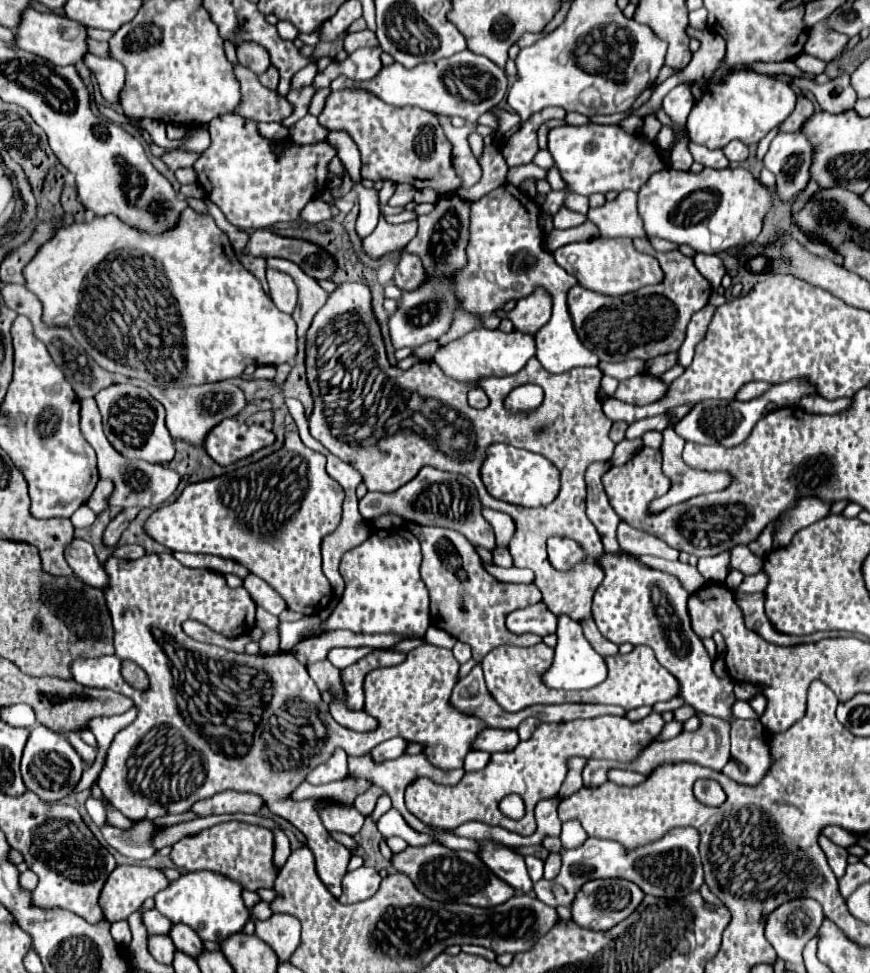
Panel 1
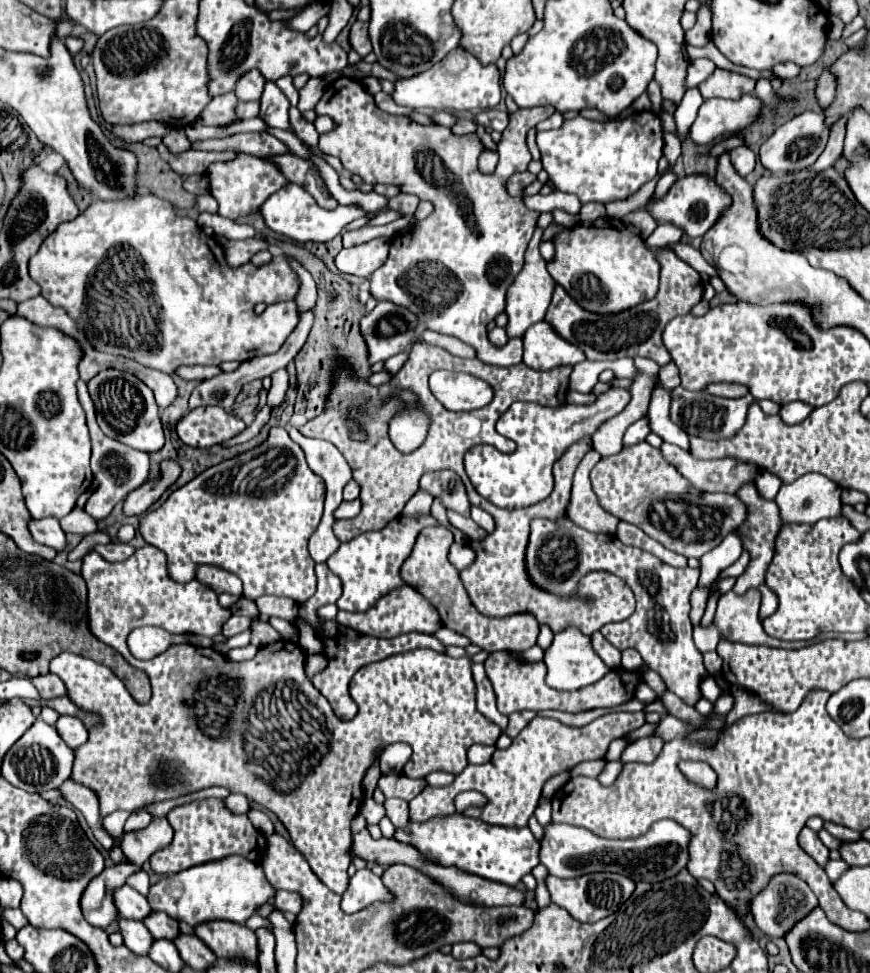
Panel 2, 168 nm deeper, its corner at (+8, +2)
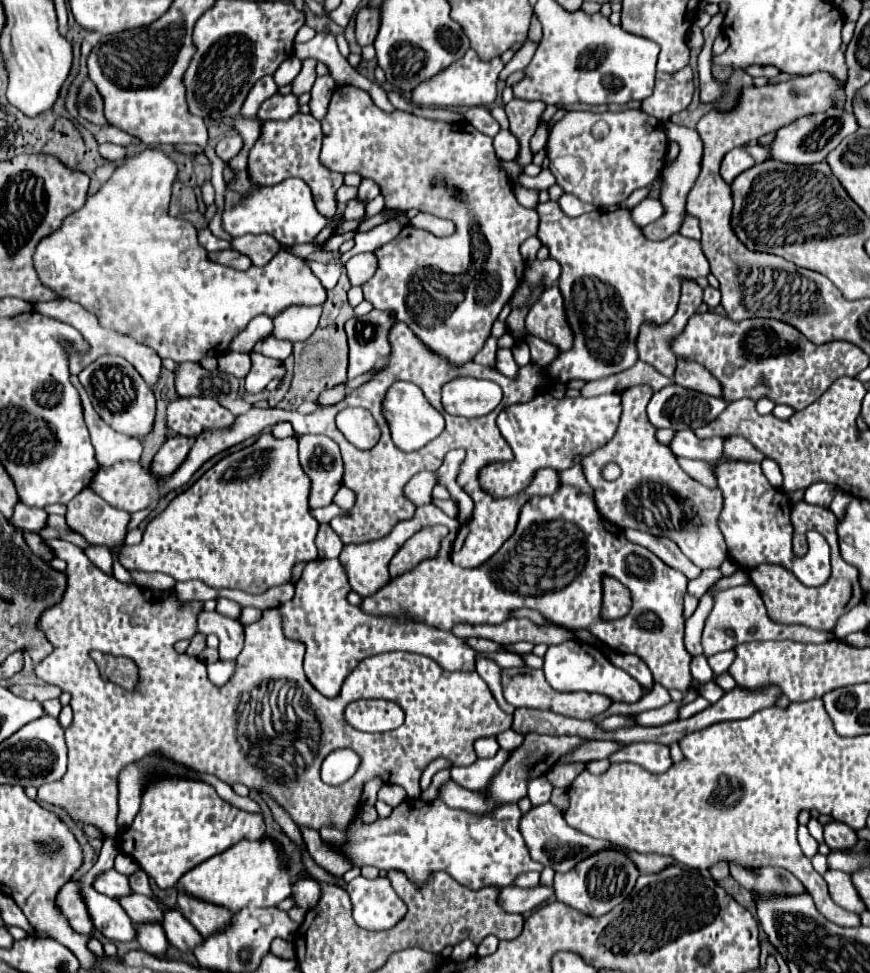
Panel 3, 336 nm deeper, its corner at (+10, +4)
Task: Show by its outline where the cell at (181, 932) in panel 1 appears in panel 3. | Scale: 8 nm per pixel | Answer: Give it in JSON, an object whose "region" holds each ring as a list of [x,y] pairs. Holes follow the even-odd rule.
{"region":[[[132,893],[132,895],[118,897],[118,903],[122,905],[122,909],[128,913],[128,917],[134,923],[140,923],[140,921],[156,921],[156,923],[160,923],[162,921],[162,909],[158,907],[158,903],[152,897]]]}

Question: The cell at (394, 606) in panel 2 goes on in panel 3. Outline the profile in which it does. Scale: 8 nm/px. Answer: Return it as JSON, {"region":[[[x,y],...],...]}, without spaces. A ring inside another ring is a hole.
{"region":[[[560,485],[556,493],[540,497],[534,495],[522,507],[516,531],[512,537],[488,559],[484,565],[462,569],[456,567],[450,559],[434,557],[422,561],[412,571],[392,579],[378,593],[364,599],[360,605],[368,609],[372,615],[392,615],[392,617],[416,617],[428,625],[436,625],[438,629],[452,629],[452,625],[468,623],[468,625],[498,625],[508,621],[518,609],[536,609],[546,621],[554,625],[564,625],[566,629],[586,629],[596,639],[606,643],[618,653],[632,653],[640,657],[654,675],[654,681],[666,689],[690,689],[690,661],[692,655],[684,647],[684,617],[682,603],[686,595],[688,579],[664,565],[656,555],[648,549],[626,541],[624,529],[608,523],[596,509],[594,499],[582,493],[578,487]],[[616,577],[630,591],[632,609],[620,619],[602,619],[602,579]]]}

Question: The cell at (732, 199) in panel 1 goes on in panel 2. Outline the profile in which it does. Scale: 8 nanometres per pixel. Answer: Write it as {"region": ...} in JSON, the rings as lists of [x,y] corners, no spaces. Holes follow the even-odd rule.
{"region":[[[686,175],[678,179],[666,195],[660,199],[650,199],[646,209],[656,219],[658,225],[672,223],[678,229],[682,229],[688,237],[704,237],[708,229],[712,229],[718,219],[728,211],[730,207],[730,195],[716,183],[710,175]]]}

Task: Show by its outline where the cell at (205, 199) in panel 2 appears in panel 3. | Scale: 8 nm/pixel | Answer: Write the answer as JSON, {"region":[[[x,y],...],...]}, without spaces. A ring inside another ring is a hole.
{"region":[[[286,179],[272,187],[260,187],[248,193],[240,199],[230,211],[224,211],[224,229],[232,237],[242,237],[246,233],[272,235],[282,245],[294,245],[294,243],[310,243],[332,219],[320,217],[320,213],[314,207],[312,195],[308,185],[300,179]]]}

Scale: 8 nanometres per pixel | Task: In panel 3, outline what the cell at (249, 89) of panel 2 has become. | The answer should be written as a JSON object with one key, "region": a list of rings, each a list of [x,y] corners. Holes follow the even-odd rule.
{"region":[[[272,77],[260,79],[260,81],[252,87],[252,93],[248,93],[248,97],[246,97],[246,101],[244,101],[244,109],[242,109],[240,113],[242,113],[244,117],[248,117],[248,119],[256,117],[260,105],[262,105],[266,99],[270,99],[276,91],[278,91],[278,87],[276,87],[276,83],[274,83]]]}

